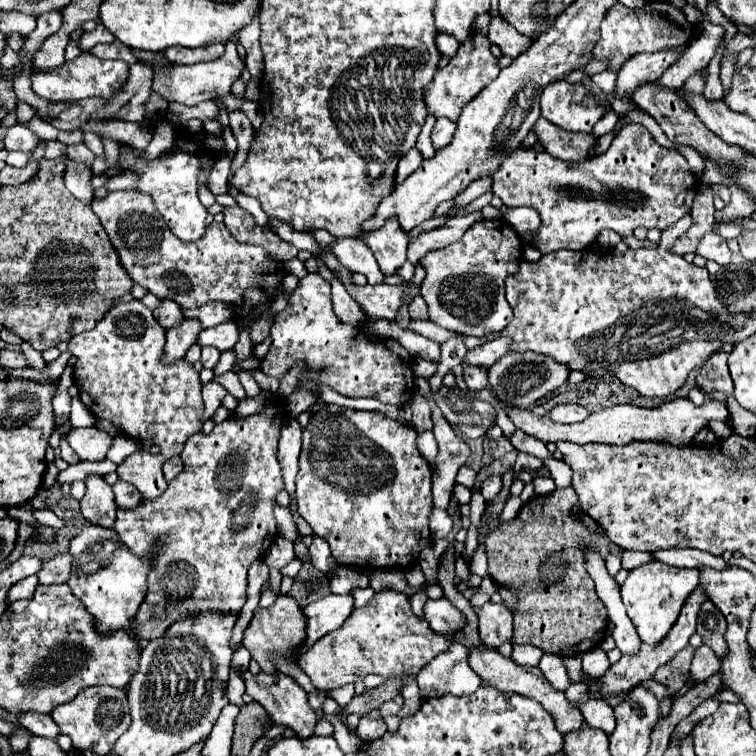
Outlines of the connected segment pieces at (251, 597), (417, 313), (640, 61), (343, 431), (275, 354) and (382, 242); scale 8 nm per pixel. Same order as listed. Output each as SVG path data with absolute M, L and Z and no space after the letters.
M257 558L257 562L251 564L249 568L249 588L247 588L247 602L239 612L239 620L233 626L233 636L231 636L231 650L235 652L239 648L239 640L243 638L243 632L247 628L247 624L251 622L253 612L259 606L259 598L261 598L261 590L263 590L263 582L269 576L269 566L265 564L263 558Z
M420 294L413 298L408 311L412 319L429 320L428 306Z
M671 48L655 54L637 54L629 58L617 72L617 96L633 96L635 88L645 82L655 82L663 76L663 72L679 60L685 48Z
M327 404L327 406L323 406L321 410L317 410L311 416L309 426L303 430L303 450L301 450L301 456L299 456L299 474L297 474L297 506L299 506L299 514L313 528L313 532L317 536L321 536L325 542L329 542L333 558L339 564L359 566L361 570L371 570L371 568L409 568L409 566L417 564L419 552L429 546L429 542L431 542L429 514L431 514L431 508L433 508L431 466L419 454L415 438L417 438L417 432L411 426L405 426L405 424L401 424L397 420L391 420L381 412L363 412L363 410L351 410L351 408L341 408L341 406L335 406L335 404Z
M307 274L299 280L287 308L275 316L271 340L269 354L261 368L267 376L281 378L297 360L305 360L309 370L299 376L301 388L317 392L317 386L307 380L313 378L347 398L377 398L383 404L395 406L407 404L413 396L413 356L397 340L383 340L387 348L381 348L375 340L369 342L359 326L343 324L333 312L329 284L321 274Z
M389 220L381 230L371 232L363 240L375 254L383 276L393 276L407 260L407 234L401 232L397 220Z

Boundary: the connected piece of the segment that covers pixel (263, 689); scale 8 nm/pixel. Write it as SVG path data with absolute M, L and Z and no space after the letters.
M237 668L237 674L245 680L245 686L247 686L245 692L267 710L269 718L275 724L291 728L299 740L307 740L307 738L311 738L315 734L317 712L309 706L307 692L291 676L285 676L285 674L279 674L279 672L273 672L273 674L267 674L267 672L251 674L247 668L243 668L243 670Z

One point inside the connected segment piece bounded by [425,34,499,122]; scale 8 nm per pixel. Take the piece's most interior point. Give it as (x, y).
(473, 68)

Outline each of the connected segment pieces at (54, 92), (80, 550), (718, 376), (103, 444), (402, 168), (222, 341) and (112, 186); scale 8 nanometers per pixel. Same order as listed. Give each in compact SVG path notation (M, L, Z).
M83 52L75 60L65 62L63 66L49 70L49 72L31 72L31 88L37 96L49 100L49 102L71 102L79 98L91 98L91 96L101 96L101 98L111 98L121 86L127 82L127 72L129 66L121 60L99 60L97 56Z
M93 524L85 526L71 540L71 554L73 570L69 586L93 616L97 632L113 634L123 630L129 638L135 640L131 624L147 594L147 572L151 568L151 558L133 556L129 550L125 550L125 544L121 544L117 532L113 532L111 528L97 528Z
M717 352L713 354L697 372L697 386L709 394L713 390L723 392L725 396L731 396L733 392L733 380L729 376L729 368L727 368L727 352Z
M97 426L91 428L77 428L71 430L67 434L67 442L71 444L71 448L75 450L75 454L81 460L105 460L107 458L107 450L113 444L113 436L99 430Z
M411 148L411 150L399 160L399 164L397 164L397 170L395 170L395 186L399 186L409 174L413 174L413 172L419 168L421 162L423 162L423 158L421 158L419 150L417 150L417 148Z
M223 322L223 324L217 324L213 328L207 328L207 330L201 330L199 336L197 336L197 346L213 346L221 352L225 350L231 350L239 340L239 330L237 330L237 324L231 322Z
M125 172L125 174L115 174L109 178L107 190L127 190L127 188L137 188L137 176L133 172Z

